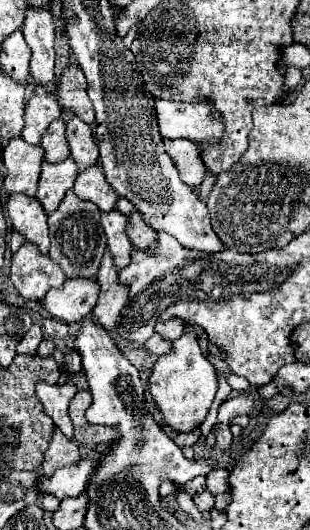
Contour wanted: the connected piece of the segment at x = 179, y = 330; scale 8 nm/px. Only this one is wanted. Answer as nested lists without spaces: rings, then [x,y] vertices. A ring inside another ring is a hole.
[[[169,318],[169,320],[165,320],[165,322],[157,322],[155,332],[159,332],[163,338],[177,340],[177,338],[185,332],[185,322],[179,320],[179,318]]]

